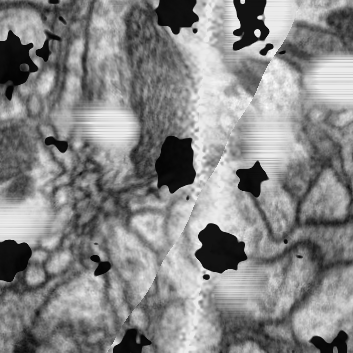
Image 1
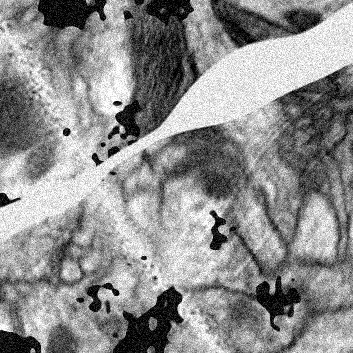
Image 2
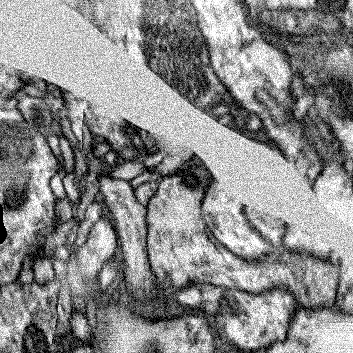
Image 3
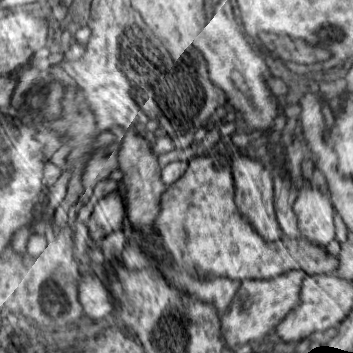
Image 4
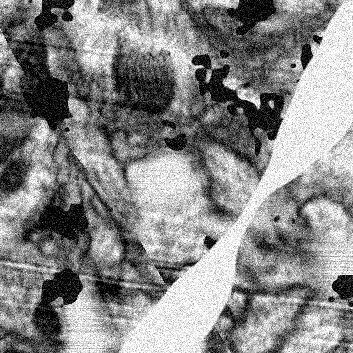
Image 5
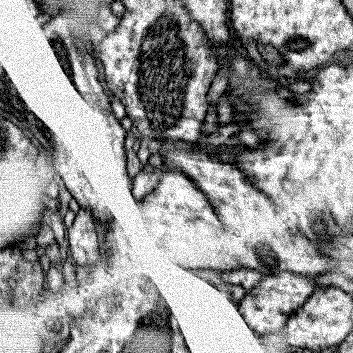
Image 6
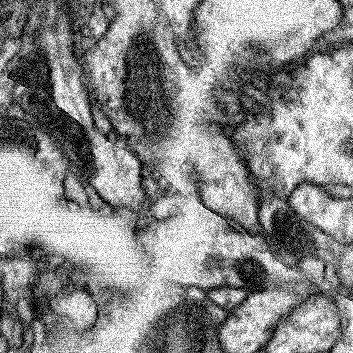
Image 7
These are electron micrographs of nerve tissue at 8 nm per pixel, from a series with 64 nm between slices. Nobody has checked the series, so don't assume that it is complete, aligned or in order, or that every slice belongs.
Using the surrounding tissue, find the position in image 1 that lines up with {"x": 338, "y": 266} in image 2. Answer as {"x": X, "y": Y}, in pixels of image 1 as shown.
{"x": 348, "y": 224}

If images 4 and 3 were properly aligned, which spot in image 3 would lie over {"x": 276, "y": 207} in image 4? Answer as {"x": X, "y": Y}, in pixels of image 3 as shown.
{"x": 250, "y": 220}

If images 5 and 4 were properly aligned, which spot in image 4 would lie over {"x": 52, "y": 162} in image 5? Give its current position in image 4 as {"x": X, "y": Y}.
{"x": 34, "y": 168}

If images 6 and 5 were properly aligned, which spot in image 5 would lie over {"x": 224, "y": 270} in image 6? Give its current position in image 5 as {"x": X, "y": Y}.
{"x": 175, "y": 266}

